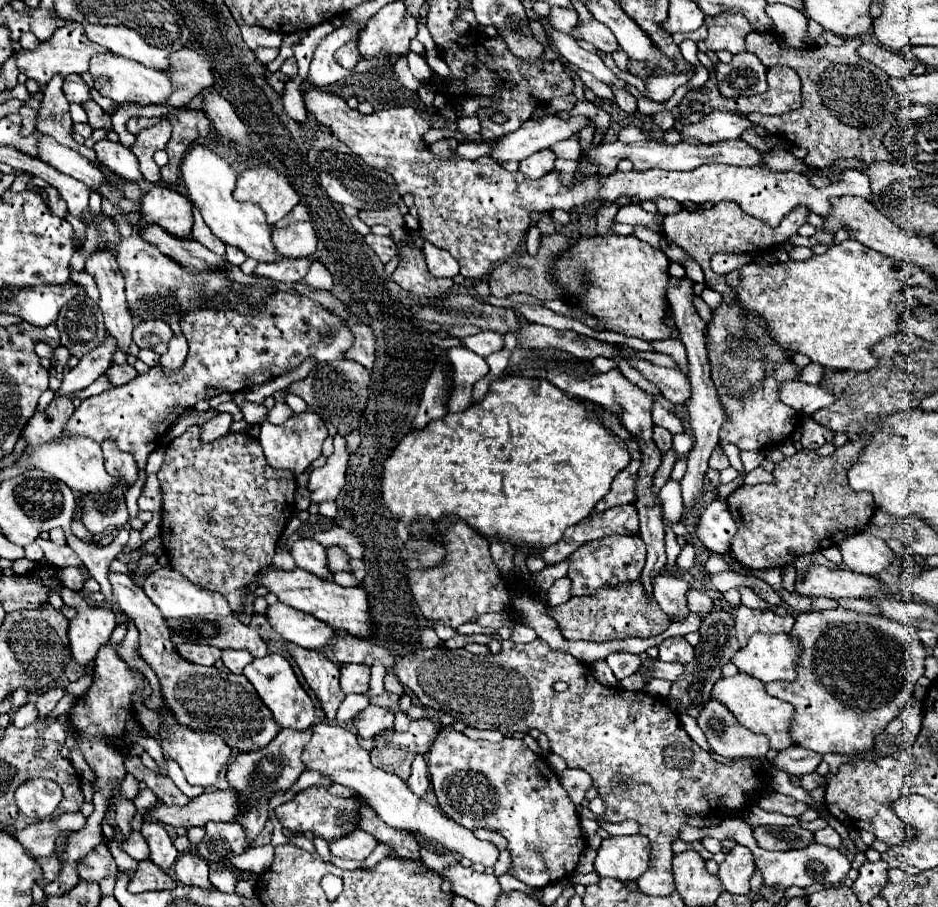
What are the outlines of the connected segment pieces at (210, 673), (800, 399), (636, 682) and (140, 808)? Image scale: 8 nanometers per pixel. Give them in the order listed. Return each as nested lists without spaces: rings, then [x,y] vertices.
[[[109,571],[109,583],[115,603],[127,617],[135,621],[139,629],[139,653],[157,673],[163,697],[179,723],[195,727],[199,731],[215,731],[231,749],[237,749],[241,753],[265,747],[279,733],[279,727],[275,727],[275,721],[271,719],[271,711],[259,703],[255,689],[251,683],[247,683],[245,675],[219,671],[217,667],[199,667],[195,663],[179,659],[175,655],[175,645],[171,643],[171,631],[167,631],[165,619],[159,615],[159,609],[151,603],[151,599],[147,599],[141,587],[135,585],[129,575],[113,571]]]
[[[783,381],[779,385],[779,399],[801,415],[811,415],[815,409],[831,405],[829,391],[821,391],[819,385],[807,385],[801,381]]]
[[[631,675],[631,677],[623,679],[623,681],[619,681],[619,687],[625,687],[627,691],[641,691],[643,683],[645,683],[645,679],[641,675]]]
[[[150,789],[140,790],[136,798],[133,800],[136,807],[136,813],[132,819],[131,825],[133,829],[140,831],[140,827],[144,821],[145,814],[149,809],[157,805],[158,799]]]

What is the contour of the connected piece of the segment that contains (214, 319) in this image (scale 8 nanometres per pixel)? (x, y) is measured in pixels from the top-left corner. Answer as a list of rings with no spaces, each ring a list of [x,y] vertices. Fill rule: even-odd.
[[[273,293],[265,297],[263,303],[267,307],[253,309],[247,315],[237,309],[205,307],[187,313],[179,321],[181,331],[189,341],[189,353],[181,369],[163,371],[161,363],[157,363],[125,385],[83,399],[75,409],[67,431],[91,437],[97,443],[109,439],[121,451],[131,453],[139,469],[145,469],[147,457],[157,449],[159,439],[183,415],[183,411],[191,409],[199,399],[207,399],[209,389],[219,393],[239,393],[251,385],[261,385],[293,371],[307,357],[315,357],[317,361],[343,359],[347,347],[353,343],[349,327],[339,327],[341,317],[329,313],[309,297]],[[333,327],[339,327],[339,331],[333,337],[325,337]]]

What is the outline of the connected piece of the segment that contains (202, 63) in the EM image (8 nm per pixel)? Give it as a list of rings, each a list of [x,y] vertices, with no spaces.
[[[179,49],[171,53],[167,73],[173,85],[173,93],[163,105],[169,107],[187,105],[199,93],[199,89],[213,85],[209,63],[191,49]]]

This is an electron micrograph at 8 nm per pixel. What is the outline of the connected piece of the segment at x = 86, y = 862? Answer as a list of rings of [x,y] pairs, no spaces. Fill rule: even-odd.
[[[99,843],[87,857],[83,857],[79,861],[79,877],[83,881],[101,881],[103,877],[111,875],[117,871],[117,865],[107,849],[105,843]]]

